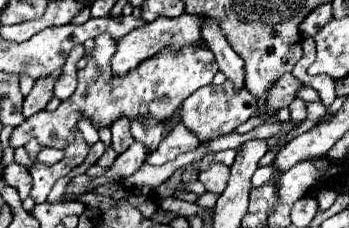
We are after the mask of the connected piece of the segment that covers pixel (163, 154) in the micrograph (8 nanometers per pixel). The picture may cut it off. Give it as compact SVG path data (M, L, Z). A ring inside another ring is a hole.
M179 123L170 134L164 137L158 149L147 156L147 163L163 165L163 163L176 159L179 153L197 149L197 145L199 145L199 139L197 139L196 135L189 131L183 123Z

